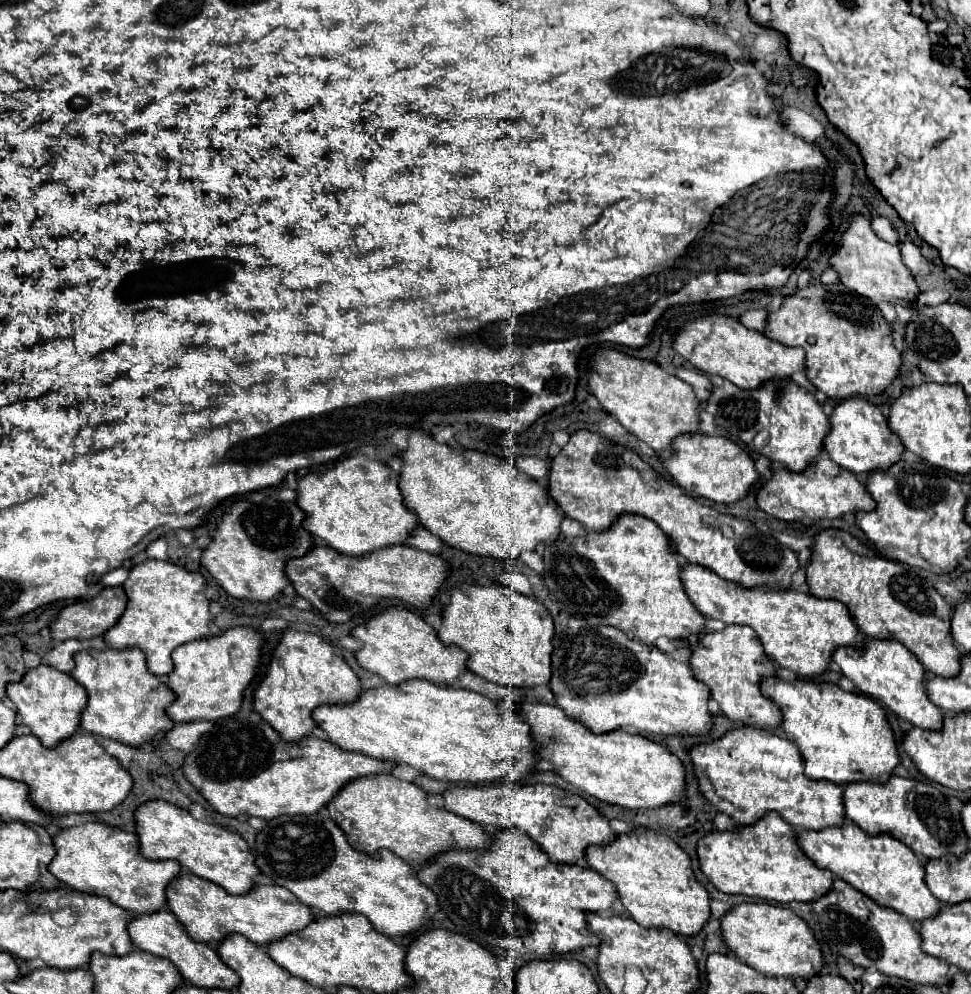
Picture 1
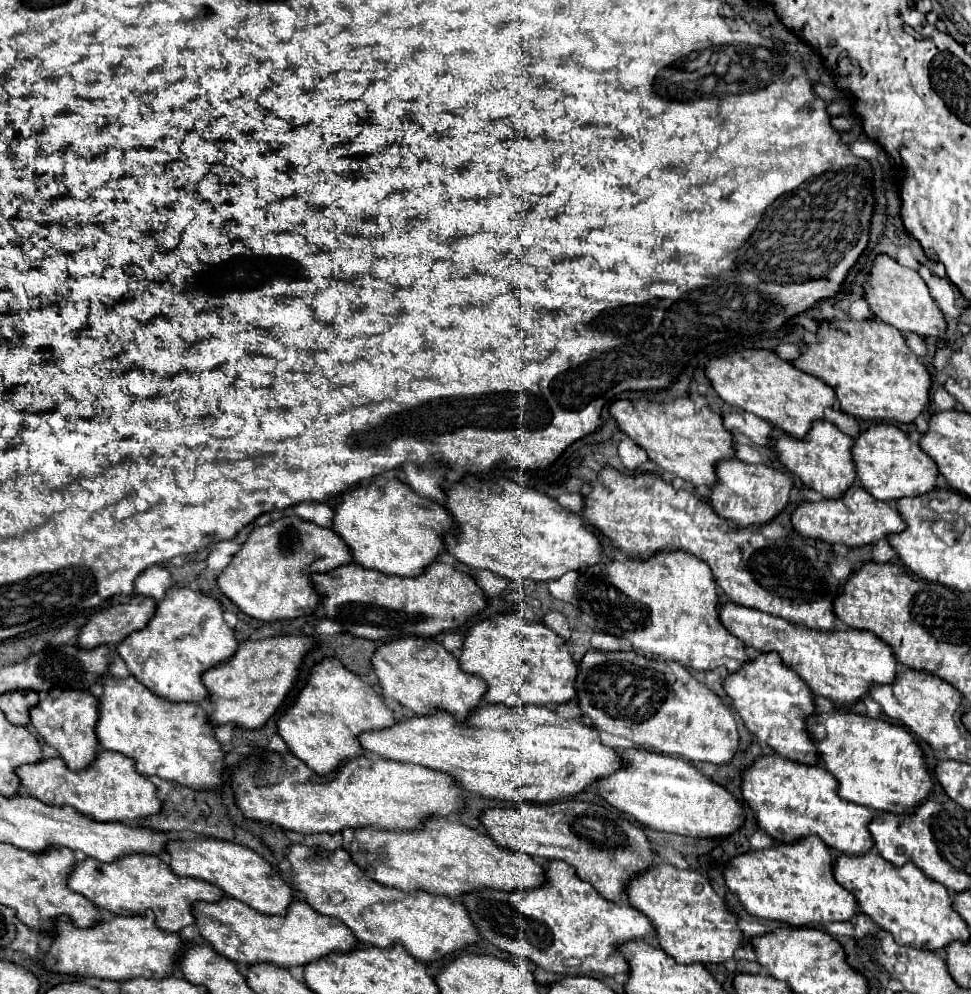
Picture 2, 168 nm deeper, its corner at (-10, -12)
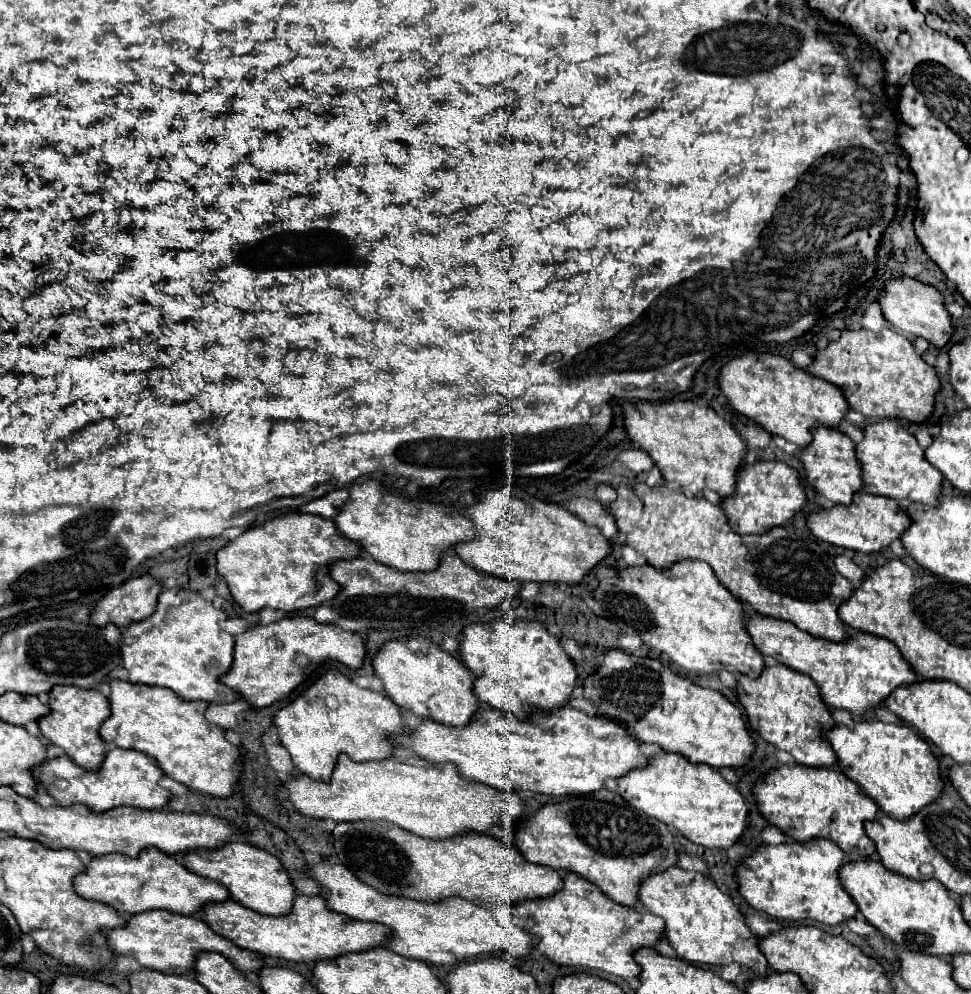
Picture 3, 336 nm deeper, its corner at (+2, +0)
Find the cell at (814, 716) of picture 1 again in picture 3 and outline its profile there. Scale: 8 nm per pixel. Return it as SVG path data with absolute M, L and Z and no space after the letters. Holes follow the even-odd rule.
M858 721L854 729L848 729L846 725L836 725L832 731L828 731L826 739L832 743L842 773L852 781L856 781L862 787L862 791L868 797L872 797L884 813L888 813L898 821L916 815L920 809L924 809L928 803L934 803L944 793L944 781L940 775L938 759L934 757L930 745L908 725L888 725L882 721L868 721L868 723Z

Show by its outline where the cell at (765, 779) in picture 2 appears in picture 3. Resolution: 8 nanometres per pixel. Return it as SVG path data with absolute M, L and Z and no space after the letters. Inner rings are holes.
M782 765L754 787L754 797L762 815L772 825L780 827L790 841L806 843L820 837L830 839L850 859L870 857L876 851L874 843L864 833L864 823L876 819L880 807L876 807L876 801L868 799L840 769Z

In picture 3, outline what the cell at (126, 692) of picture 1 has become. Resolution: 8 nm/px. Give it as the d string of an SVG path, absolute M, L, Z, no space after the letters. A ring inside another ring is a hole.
M110 681L112 715L104 721L100 735L120 749L136 749L158 761L162 771L186 787L212 795L230 797L240 779L240 751L228 743L224 729L210 725L204 717L208 703L184 701L164 687L148 687L126 681Z

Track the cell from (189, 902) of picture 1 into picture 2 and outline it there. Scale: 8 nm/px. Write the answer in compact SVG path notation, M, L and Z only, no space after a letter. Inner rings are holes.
M222 897L216 903L196 901L192 905L192 915L200 935L230 961L240 961L246 965L268 961L278 967L302 965L320 959L332 951L350 951L356 947L356 937L352 931L338 921L336 917L324 917L316 913L308 903L294 901L290 903L286 915L264 915L234 897Z

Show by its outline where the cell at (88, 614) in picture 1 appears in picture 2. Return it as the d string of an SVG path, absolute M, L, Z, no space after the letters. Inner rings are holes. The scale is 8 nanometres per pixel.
M134 595L128 603L94 613L80 629L76 645L80 649L94 649L98 645L118 645L130 633L146 627L148 619L154 613L154 605L154 599Z

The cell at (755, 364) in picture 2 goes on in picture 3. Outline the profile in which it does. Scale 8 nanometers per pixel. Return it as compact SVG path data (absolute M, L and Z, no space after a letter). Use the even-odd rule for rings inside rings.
M748 353L726 363L720 371L720 389L738 413L758 423L770 435L796 443L800 449L812 443L810 431L814 427L838 429L850 411L840 387L794 367L780 355L770 353Z

